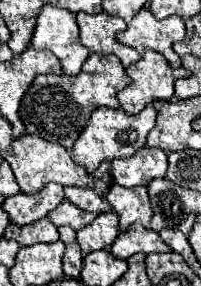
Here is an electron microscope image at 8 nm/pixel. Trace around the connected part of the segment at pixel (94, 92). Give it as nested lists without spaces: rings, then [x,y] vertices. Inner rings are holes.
[[[92,53],[86,63],[82,65],[82,71],[74,77],[70,75],[38,75],[28,91],[24,93],[20,101],[20,119],[24,123],[26,133],[40,135],[46,141],[54,141],[64,145],[68,151],[74,147],[74,141],[84,131],[90,115],[98,107],[120,107],[116,95],[118,91],[126,89],[130,85],[126,77],[126,71],[116,55],[102,55]]]

